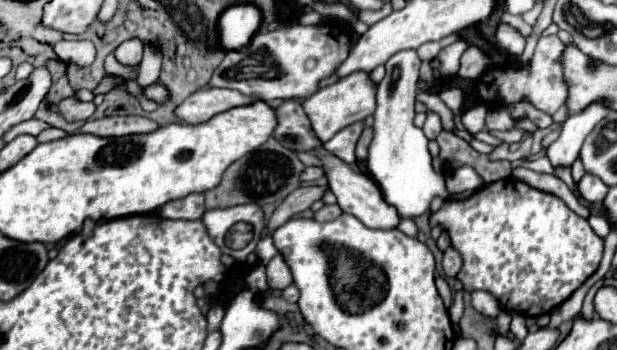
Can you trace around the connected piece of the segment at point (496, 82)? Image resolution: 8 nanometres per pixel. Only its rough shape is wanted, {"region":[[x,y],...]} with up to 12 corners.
{"region":[[541,36],[531,66],[483,76],[479,96],[527,96],[553,116],[565,104],[563,42]]}

